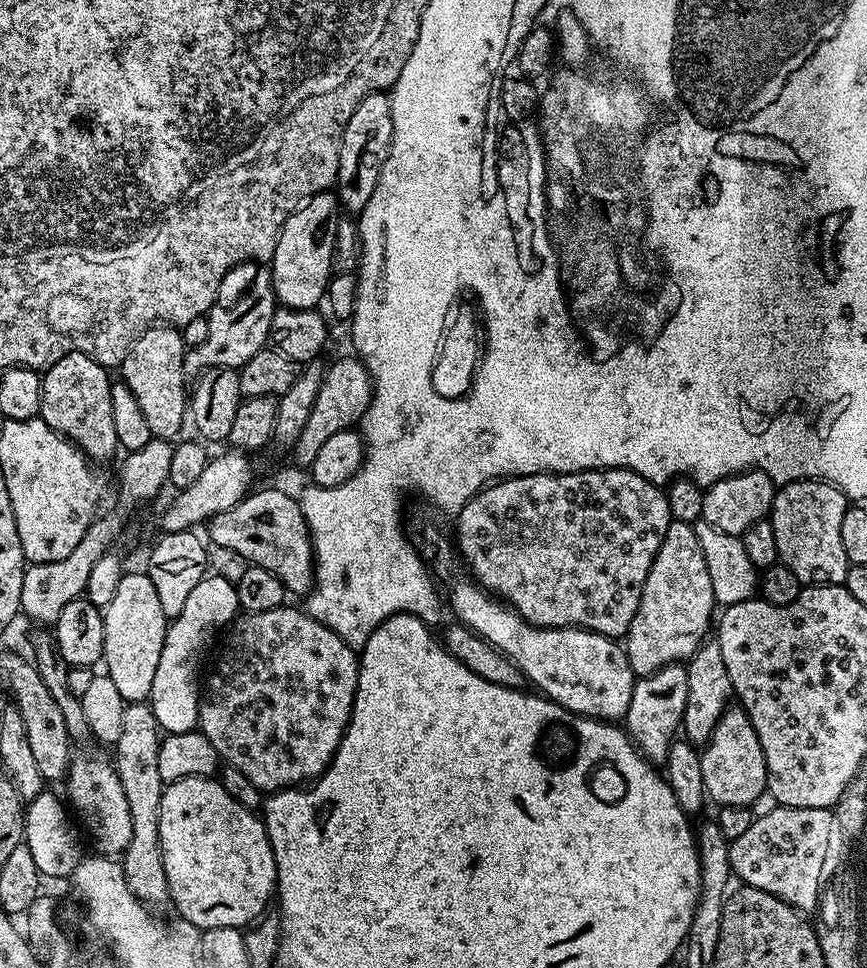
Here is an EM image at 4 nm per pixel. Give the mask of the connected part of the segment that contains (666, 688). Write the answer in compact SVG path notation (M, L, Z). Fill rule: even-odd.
M678 663L668 664L654 674L637 679L630 698L630 710L624 715L622 724L640 755L649 762L666 761L673 739L681 731L686 710L687 677L687 667Z

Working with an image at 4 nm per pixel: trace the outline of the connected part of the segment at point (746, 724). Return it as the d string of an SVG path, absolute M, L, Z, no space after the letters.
M730 706L722 714L718 726L714 726L714 734L710 734L707 744L700 752L702 762L702 782L704 794L716 806L755 805L760 795L765 795L768 786L766 770L766 754L762 754L762 742L758 742L758 734L739 706Z

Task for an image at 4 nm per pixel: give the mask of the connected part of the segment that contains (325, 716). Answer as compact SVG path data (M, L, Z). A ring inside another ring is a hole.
M288 607L240 614L232 620L226 632L228 641L199 701L199 731L210 738L225 765L242 770L264 794L315 781L328 768L352 721L360 673L357 649L307 611Z

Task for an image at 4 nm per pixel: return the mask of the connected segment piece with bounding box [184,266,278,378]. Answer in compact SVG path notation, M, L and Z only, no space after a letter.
M260 266L256 277L237 294L233 300L217 302L206 313L208 333L199 344L189 347L184 354L185 377L195 378L208 368L240 369L254 354L261 352L269 343L268 335L273 335L274 321L278 315L276 292L272 288L272 270Z

